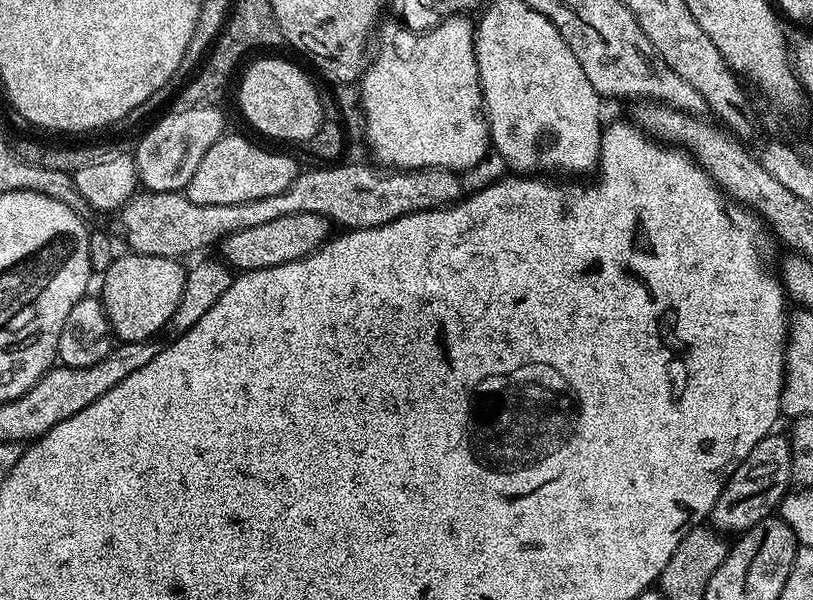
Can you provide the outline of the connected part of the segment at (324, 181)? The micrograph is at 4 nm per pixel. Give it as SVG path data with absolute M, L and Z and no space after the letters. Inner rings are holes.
M344 163L316 166L320 168L313 172L301 171L282 194L230 206L198 206L180 192L145 191L124 205L122 215L133 244L139 247L139 255L181 258L211 244L219 245L242 230L250 230L250 226L263 226L265 222L274 222L274 218L282 218L286 214L320 213L354 230L377 228L415 212L451 208L460 204L466 192L461 177L447 168L404 170L379 176L360 164Z

